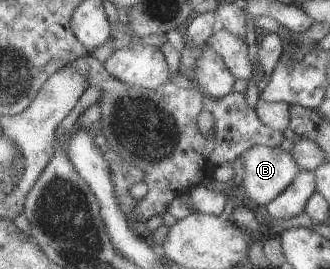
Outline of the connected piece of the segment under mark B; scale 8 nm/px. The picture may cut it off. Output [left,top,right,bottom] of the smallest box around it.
[238,146,300,206]

